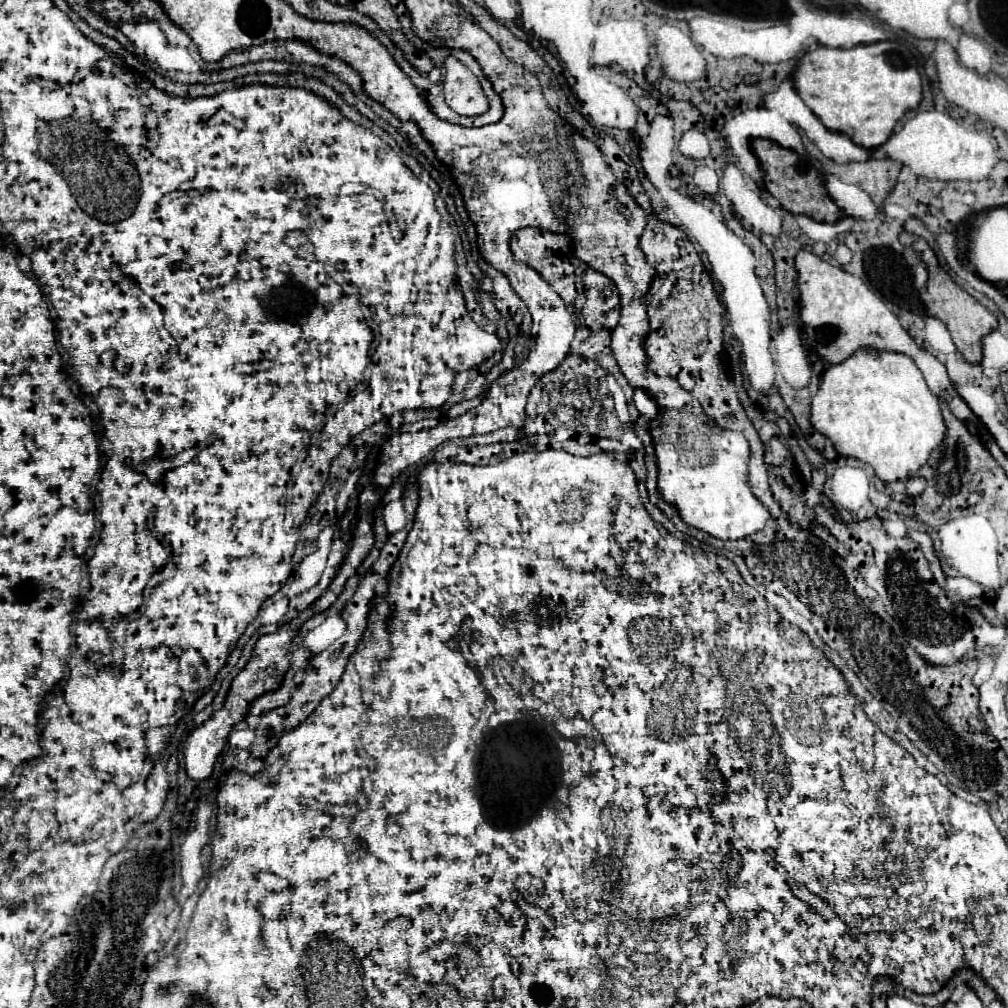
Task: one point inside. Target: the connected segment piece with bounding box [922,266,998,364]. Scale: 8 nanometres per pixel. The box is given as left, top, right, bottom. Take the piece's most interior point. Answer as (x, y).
(968, 322)

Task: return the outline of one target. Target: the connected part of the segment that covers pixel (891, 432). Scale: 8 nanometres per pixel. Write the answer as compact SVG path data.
M860 350L848 360L830 366L822 374L820 388L812 398L810 422L814 430L832 440L840 456L870 464L874 468L874 474L886 484L906 480L916 474L928 462L930 454L942 444L942 438L946 438L946 424L938 398L928 390L924 376L916 368L914 360L898 352Z

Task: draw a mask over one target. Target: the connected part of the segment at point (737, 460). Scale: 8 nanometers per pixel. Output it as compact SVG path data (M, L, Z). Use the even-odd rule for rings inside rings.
M652 374L650 388L646 388L650 396L656 400L660 408L660 418L654 418L650 424L650 434L654 438L654 450L658 460L658 492L660 496L672 504L680 518L714 538L720 540L740 540L764 528L770 512L752 496L748 488L748 458L750 446L742 432L732 432L720 428L714 420L710 420L700 402L686 392L674 378L658 378Z

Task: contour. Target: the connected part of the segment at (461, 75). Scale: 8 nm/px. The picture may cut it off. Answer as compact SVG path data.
M448 56L444 76L444 98L446 104L462 116L478 116L488 110L488 98L484 96L478 78L456 58Z

